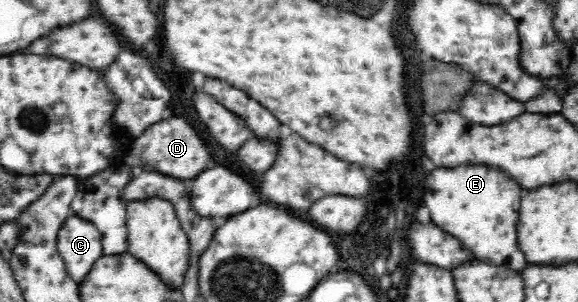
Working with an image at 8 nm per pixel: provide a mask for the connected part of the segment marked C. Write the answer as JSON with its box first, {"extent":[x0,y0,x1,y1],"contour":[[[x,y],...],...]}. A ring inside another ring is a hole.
{"extent":[57,214,104,285],"contour":[[[76,214],[67,219],[57,234],[57,249],[72,280],[79,285],[92,266],[104,256],[101,232]]]}

